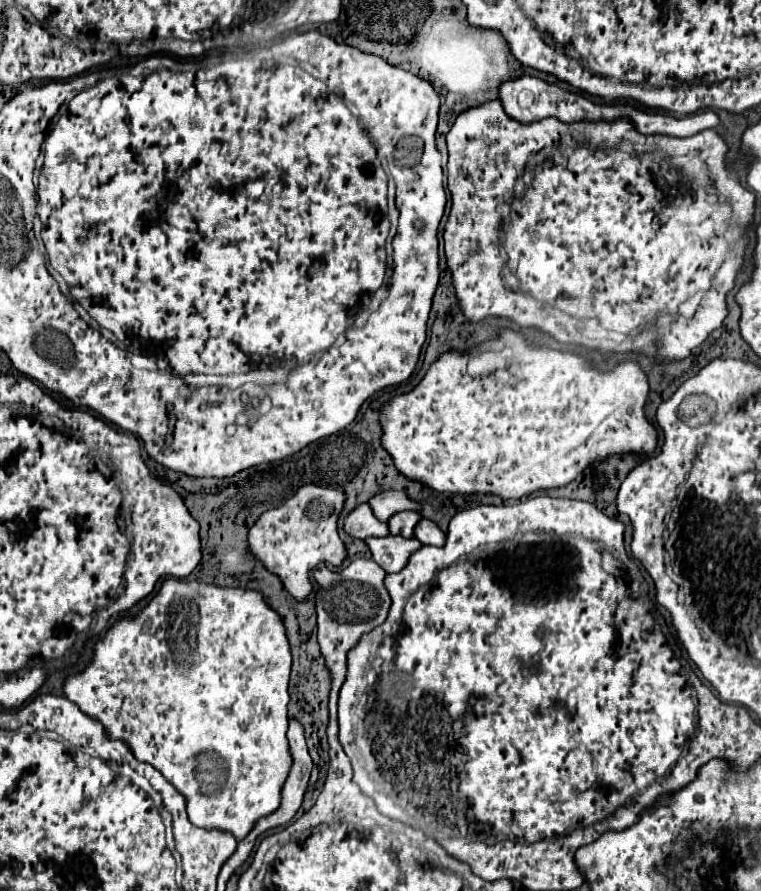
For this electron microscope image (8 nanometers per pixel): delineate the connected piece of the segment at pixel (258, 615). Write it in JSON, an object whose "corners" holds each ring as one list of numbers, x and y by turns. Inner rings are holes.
{"corners":[[168,579,162,583,160,591,152,597,150,605,140,611,138,617,134,619,122,619,114,623,114,627,106,633,104,639,100,639,94,647,94,661,76,675,70,675,64,683,64,693,70,701,74,701,86,715,96,717,102,721,106,727,108,735,112,739,122,739,130,745,134,755,140,761,146,761,154,765,188,801,188,817,194,825,204,827,204,829,222,829,234,833,234,837,240,841,250,833,254,823,276,811,280,805,280,789,282,781,286,781,286,773,290,769,290,753,288,753,288,677,290,677,290,665,292,665,292,655,290,655,290,645,286,639,286,631,282,625,282,619,278,617,276,611,272,611,262,595,258,591,248,591,248,589,224,589,216,585,206,585,206,583,190,583,190,581,176,581]]}

